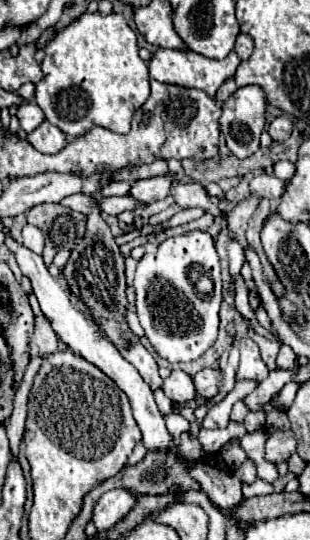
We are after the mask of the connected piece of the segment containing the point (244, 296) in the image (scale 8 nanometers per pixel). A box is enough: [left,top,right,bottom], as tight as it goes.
[235,274,279,341]

